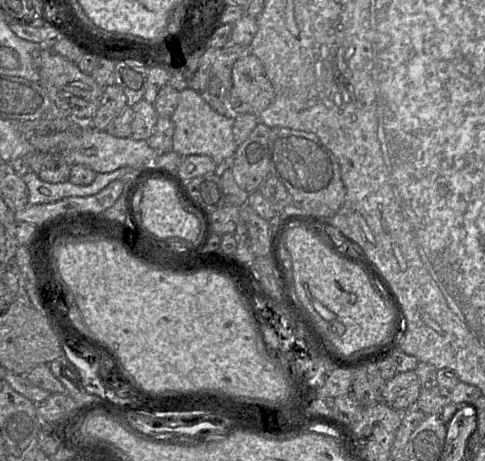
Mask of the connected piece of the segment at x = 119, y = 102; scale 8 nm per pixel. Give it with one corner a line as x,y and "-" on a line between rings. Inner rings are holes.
111,82
102,90
100,106
90,120
90,125
96,130
105,131
126,107
127,98
123,90

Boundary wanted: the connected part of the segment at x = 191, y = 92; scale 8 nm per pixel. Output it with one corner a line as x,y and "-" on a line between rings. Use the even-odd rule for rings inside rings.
180,86
180,101
170,118
174,128
173,152
182,157
208,156
218,166
226,165
232,159
237,148
233,137
234,115
231,113
219,114
207,103
202,93
189,87

